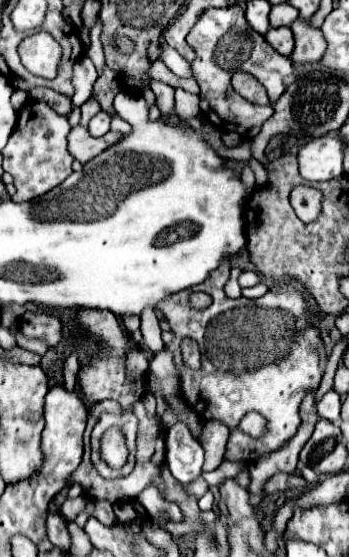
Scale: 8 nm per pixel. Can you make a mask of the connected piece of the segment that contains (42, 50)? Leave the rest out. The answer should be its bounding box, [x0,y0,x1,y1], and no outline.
[18,31,62,79]

